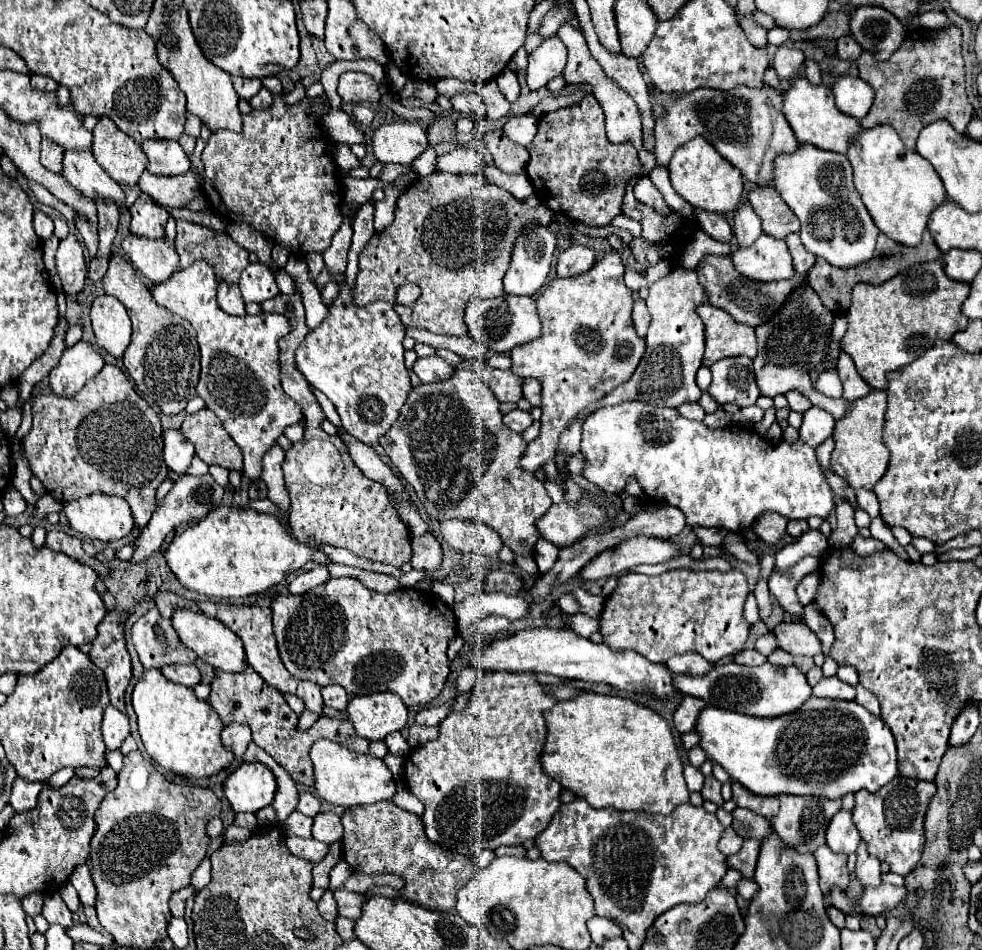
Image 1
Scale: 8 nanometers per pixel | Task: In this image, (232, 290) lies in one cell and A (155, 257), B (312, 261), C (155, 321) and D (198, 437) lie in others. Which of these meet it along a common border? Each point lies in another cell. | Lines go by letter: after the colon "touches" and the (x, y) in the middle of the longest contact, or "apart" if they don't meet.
A: apart
B: apart
C: apart
D: apart

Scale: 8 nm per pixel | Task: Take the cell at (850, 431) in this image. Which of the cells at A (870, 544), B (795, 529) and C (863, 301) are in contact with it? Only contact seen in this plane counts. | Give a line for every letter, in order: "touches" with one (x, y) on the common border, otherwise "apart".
A: apart
B: apart
C: touches (879, 389)

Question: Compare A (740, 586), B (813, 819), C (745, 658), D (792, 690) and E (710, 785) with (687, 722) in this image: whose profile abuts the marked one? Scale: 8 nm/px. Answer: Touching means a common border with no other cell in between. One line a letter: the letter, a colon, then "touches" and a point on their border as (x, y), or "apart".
A: apart
B: apart
C: apart
D: touches (696, 697)
E: apart

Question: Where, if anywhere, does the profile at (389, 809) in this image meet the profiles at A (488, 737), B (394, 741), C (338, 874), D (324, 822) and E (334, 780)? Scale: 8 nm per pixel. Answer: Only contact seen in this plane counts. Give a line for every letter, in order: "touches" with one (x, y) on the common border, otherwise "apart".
A: touches (441, 845)
B: apart
C: touches (347, 863)
D: touches (343, 829)
E: touches (372, 803)

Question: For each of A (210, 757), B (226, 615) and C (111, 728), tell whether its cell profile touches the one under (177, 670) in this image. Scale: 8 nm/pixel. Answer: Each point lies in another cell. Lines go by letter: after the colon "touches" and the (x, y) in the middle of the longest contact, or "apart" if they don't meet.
A: touches (173, 681)
B: apart
C: apart

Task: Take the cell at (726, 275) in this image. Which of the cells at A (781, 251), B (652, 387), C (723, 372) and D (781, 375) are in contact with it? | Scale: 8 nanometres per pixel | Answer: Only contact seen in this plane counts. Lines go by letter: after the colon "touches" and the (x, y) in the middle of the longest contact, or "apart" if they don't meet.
A: touches (755, 280)
B: touches (701, 286)
C: apart
D: touches (780, 306)

